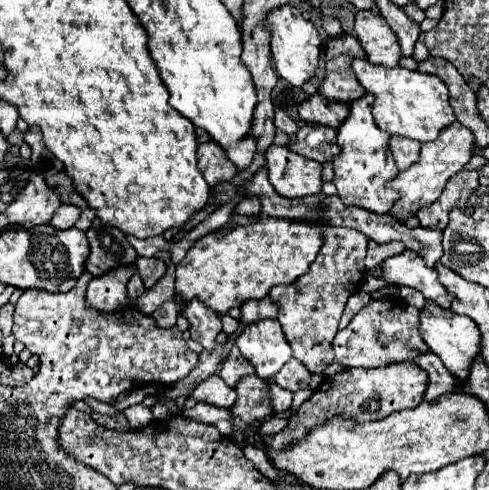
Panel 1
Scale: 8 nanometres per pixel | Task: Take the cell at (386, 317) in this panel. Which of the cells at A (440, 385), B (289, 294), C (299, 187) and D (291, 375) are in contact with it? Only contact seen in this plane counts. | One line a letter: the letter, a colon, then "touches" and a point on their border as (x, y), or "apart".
A: touches (419, 355)
B: touches (332, 345)
C: apart
D: apart

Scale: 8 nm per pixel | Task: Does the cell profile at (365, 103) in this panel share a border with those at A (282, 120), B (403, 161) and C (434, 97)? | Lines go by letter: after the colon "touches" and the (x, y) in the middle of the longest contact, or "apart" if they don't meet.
A: apart
B: touches (391, 154)
C: touches (373, 116)

